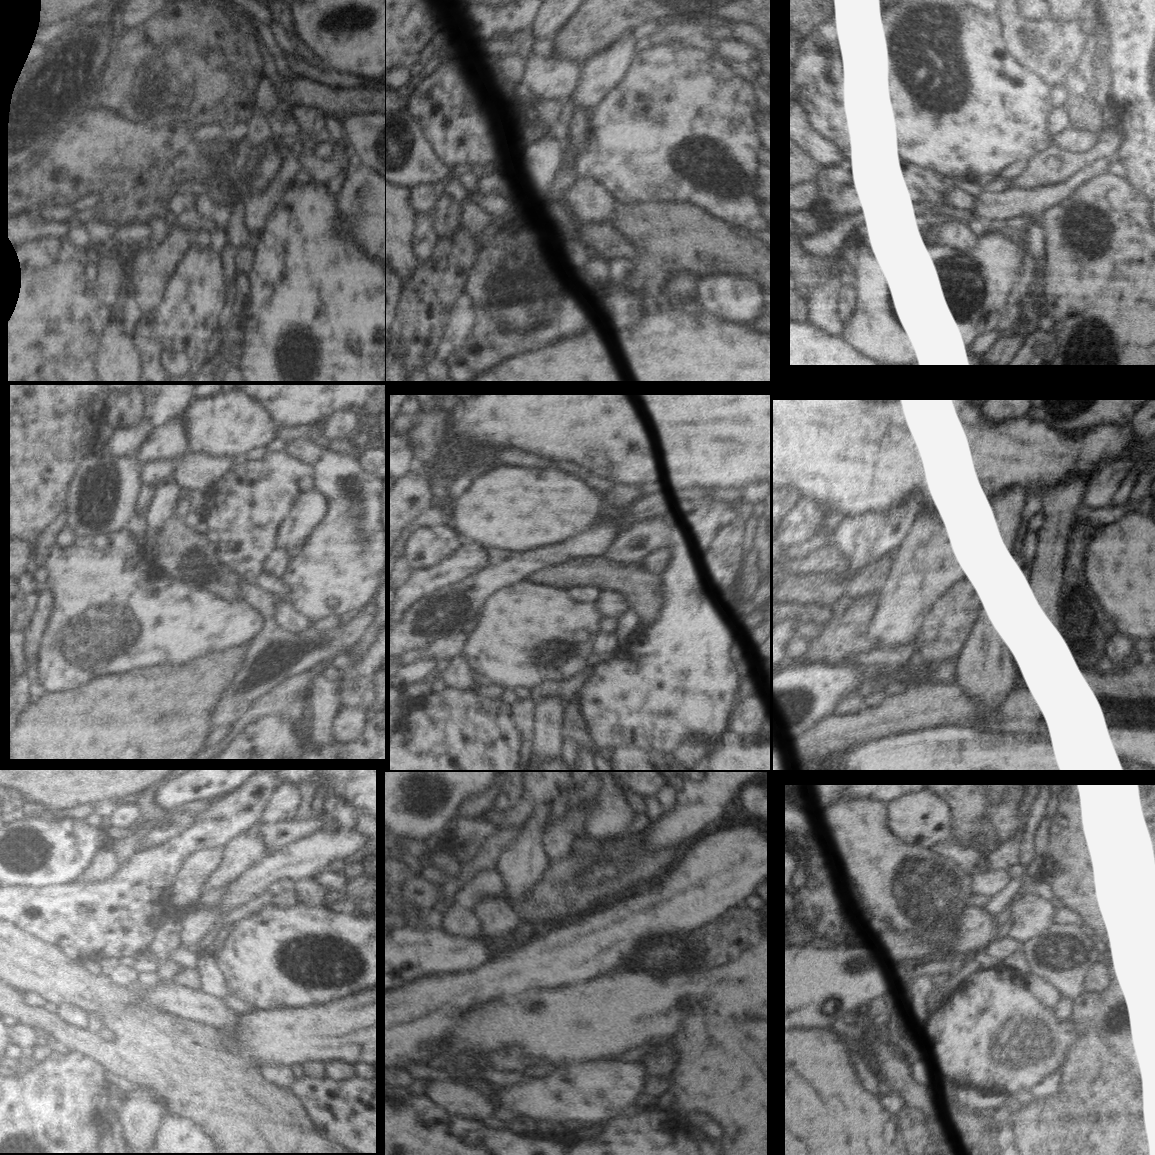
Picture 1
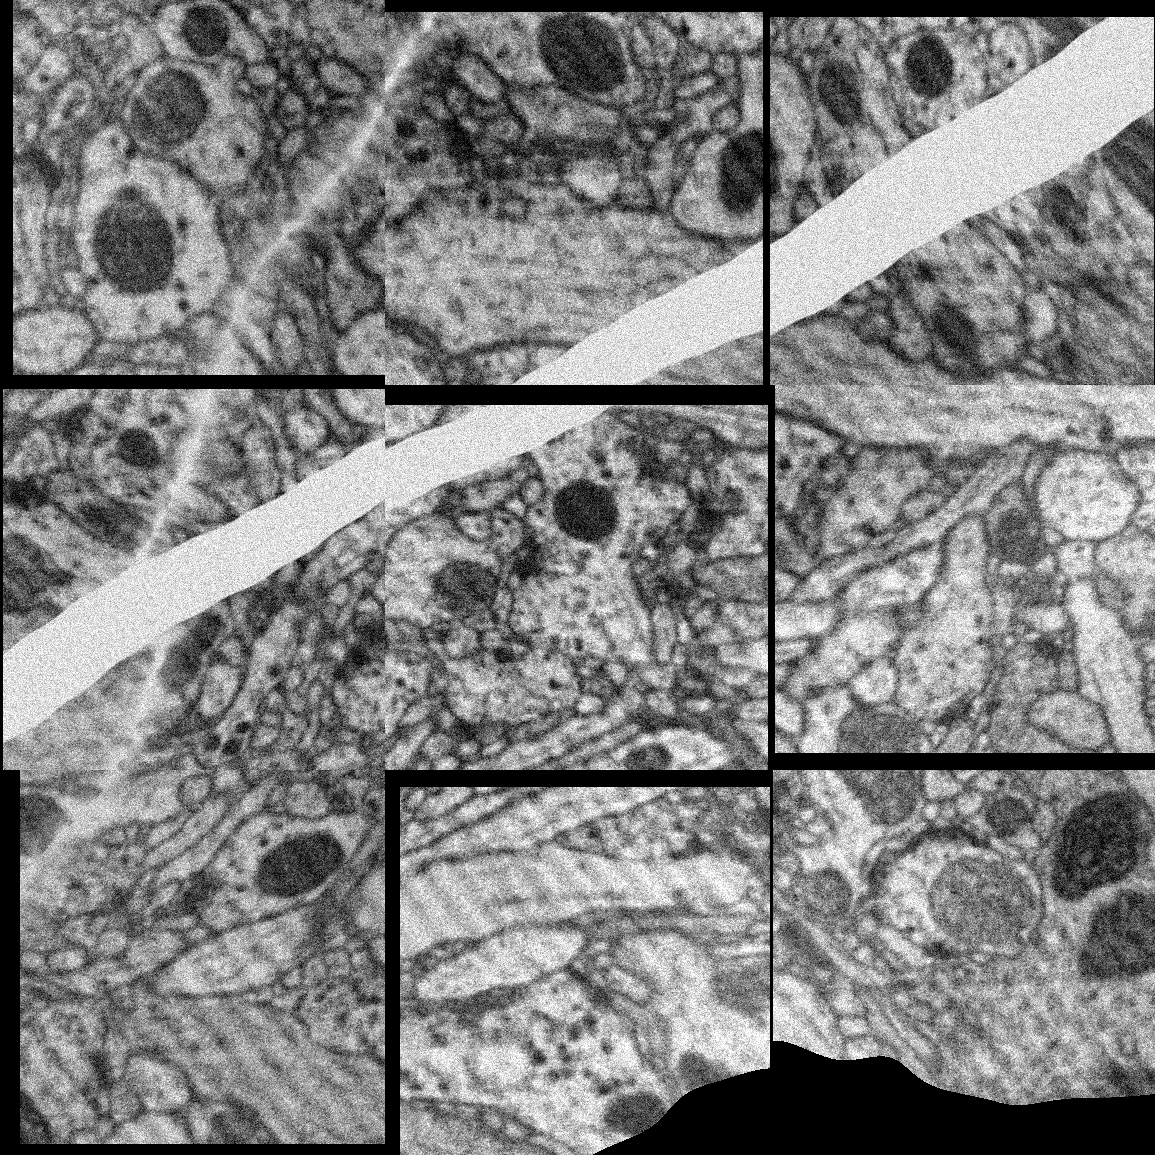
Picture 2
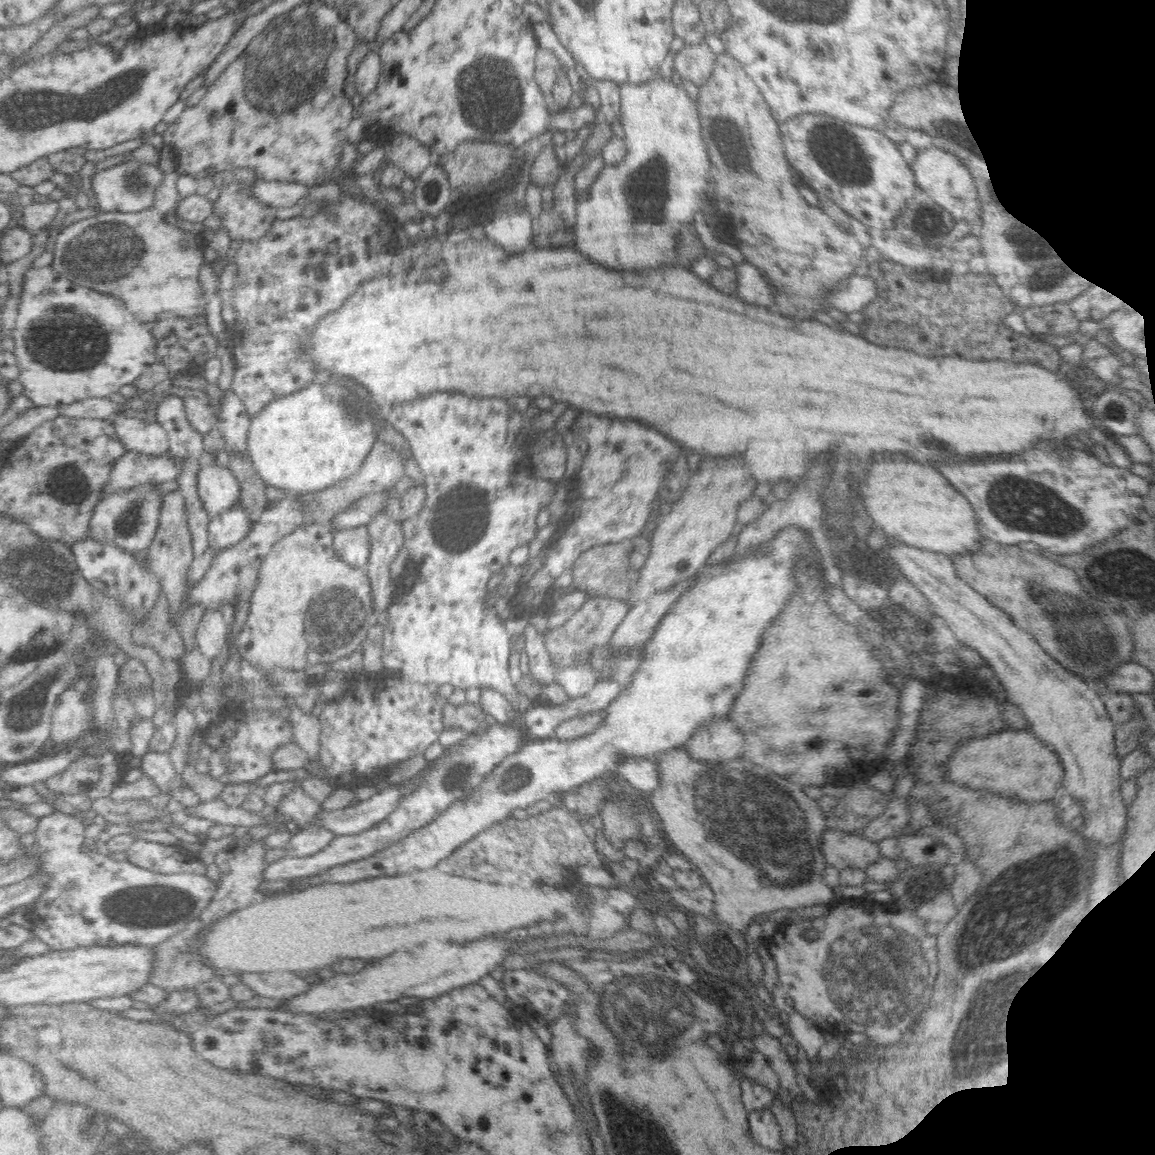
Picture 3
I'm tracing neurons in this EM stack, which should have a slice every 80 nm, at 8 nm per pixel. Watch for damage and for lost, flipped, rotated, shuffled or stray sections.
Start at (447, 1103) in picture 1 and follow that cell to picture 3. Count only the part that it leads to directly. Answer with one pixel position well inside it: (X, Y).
(280, 984)

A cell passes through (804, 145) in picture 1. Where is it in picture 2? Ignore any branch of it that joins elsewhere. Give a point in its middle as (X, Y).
(667, 44)

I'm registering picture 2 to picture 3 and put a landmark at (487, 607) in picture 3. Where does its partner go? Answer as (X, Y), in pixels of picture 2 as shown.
(625, 592)

